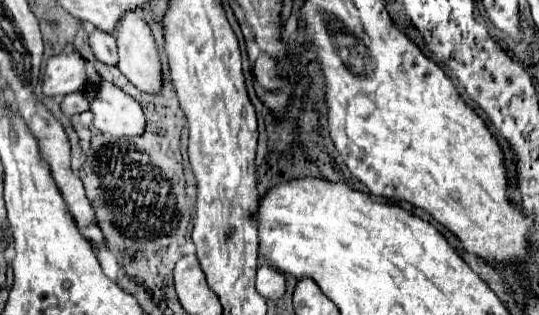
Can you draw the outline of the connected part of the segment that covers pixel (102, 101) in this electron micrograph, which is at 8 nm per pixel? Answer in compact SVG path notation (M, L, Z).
M100 81L90 95L90 111L94 113L94 127L114 137L136 137L144 133L146 117L142 107L122 89Z

